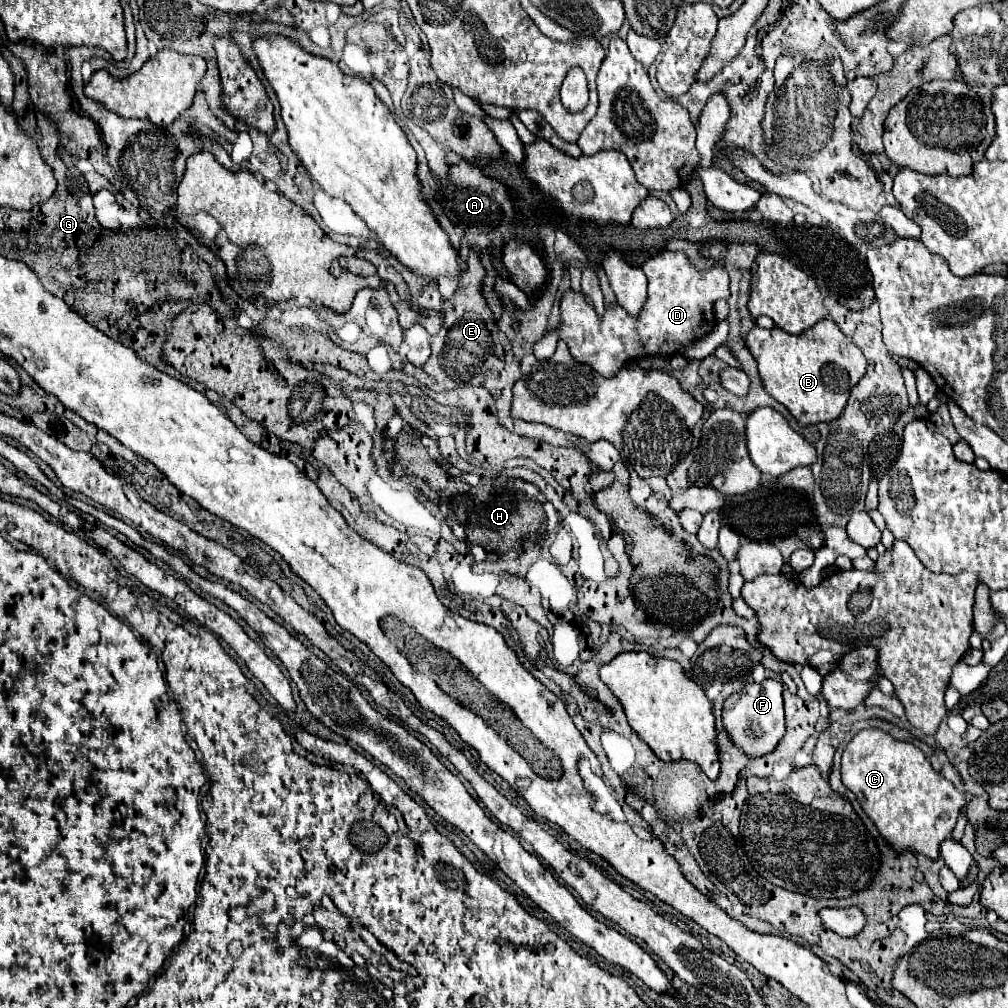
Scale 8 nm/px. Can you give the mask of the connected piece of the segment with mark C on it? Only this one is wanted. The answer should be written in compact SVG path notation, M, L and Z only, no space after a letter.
M863 729L851 739L841 757L841 779L843 785L857 795L863 811L873 819L881 835L897 851L913 849L929 859L939 857L939 843L951 835L959 811L965 805L963 795L953 787L951 781L947 781L939 771L931 767L929 759L923 755L919 747L907 741L899 741L881 729Z

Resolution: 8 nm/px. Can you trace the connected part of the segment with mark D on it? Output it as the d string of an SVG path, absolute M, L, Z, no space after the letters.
M659 251L657 255L647 257L641 263L643 273L647 275L649 281L649 297L641 309L639 315L629 315L621 305L613 303L605 309L603 317L595 315L595 307L591 303L585 301L585 297L581 293L575 291L565 291L561 297L561 305L559 305L559 325L555 329L549 329L535 345L533 345L533 355L537 359L549 359L549 355L553 355L557 341L565 341L569 345L571 355L581 361L581 363L589 363L597 373L605 375L605 377L613 377L621 365L629 359L639 359L645 355L659 355L659 357L673 357L681 351L681 347L709 335L713 331L713 327L717 325L717 317L715 317L715 301L719 299L727 299L729 297L729 273L721 263L715 263L711 269L699 271L697 267L691 265L689 257L685 253L671 253L671 251Z

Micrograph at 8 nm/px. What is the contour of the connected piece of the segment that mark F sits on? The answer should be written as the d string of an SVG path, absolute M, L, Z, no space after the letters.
M765 679L763 683L749 683L741 691L733 693L723 707L723 725L733 743L737 743L747 755L771 753L785 735L783 683L777 679Z

